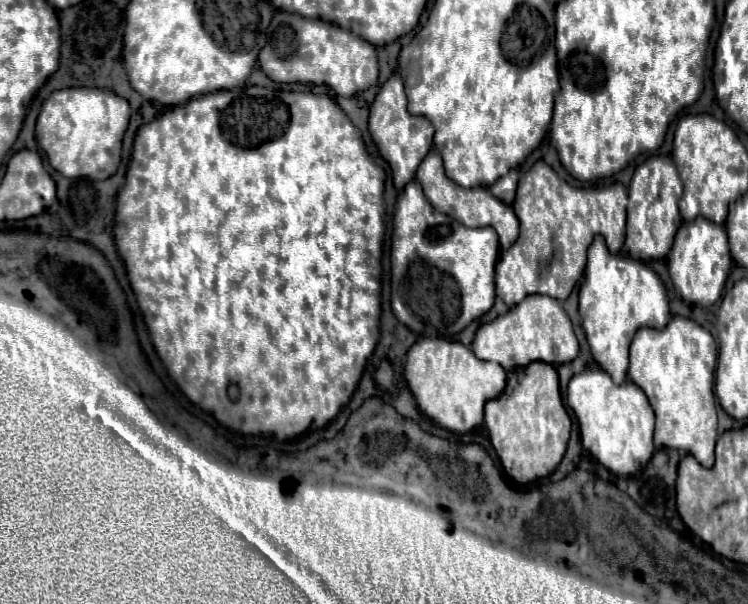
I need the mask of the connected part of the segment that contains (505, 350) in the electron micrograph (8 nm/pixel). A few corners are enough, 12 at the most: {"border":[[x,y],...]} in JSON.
{"border":[[532,294],[480,326],[472,352],[504,370],[578,356],[556,298]]}

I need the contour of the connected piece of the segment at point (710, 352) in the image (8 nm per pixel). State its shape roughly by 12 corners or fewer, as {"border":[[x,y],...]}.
{"border":[[684,316],[638,330],[628,376],[656,446],[714,466],[712,334]]}

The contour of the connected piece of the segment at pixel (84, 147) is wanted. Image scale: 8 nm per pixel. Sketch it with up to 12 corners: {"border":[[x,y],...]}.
{"border":[[52,92],[36,122],[50,166],[104,180],[120,166],[128,100]]}

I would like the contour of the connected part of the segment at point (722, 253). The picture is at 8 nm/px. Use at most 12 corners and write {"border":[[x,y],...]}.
{"border":[[698,216],[668,254],[674,290],[712,306],[732,256],[724,226]]}

